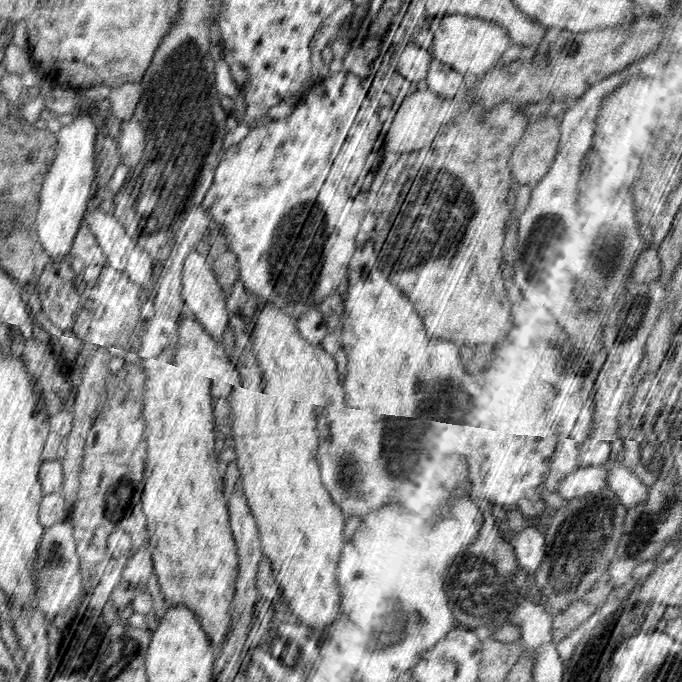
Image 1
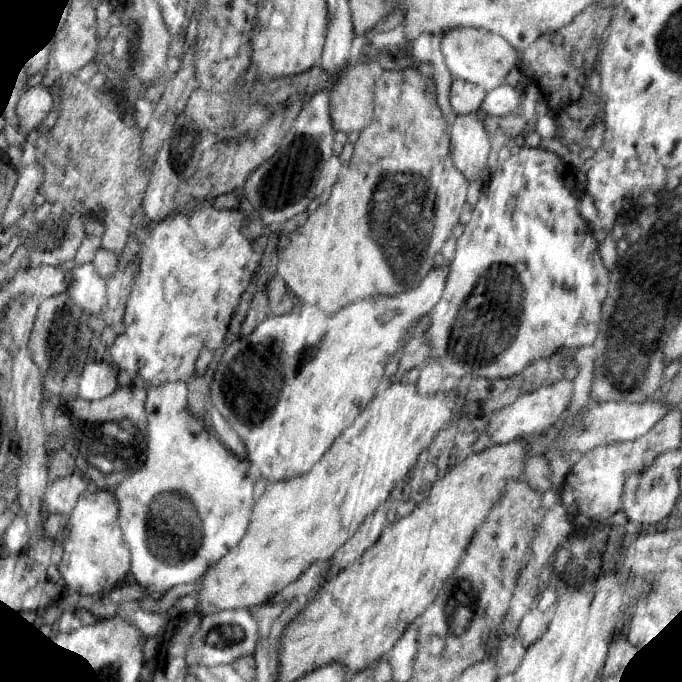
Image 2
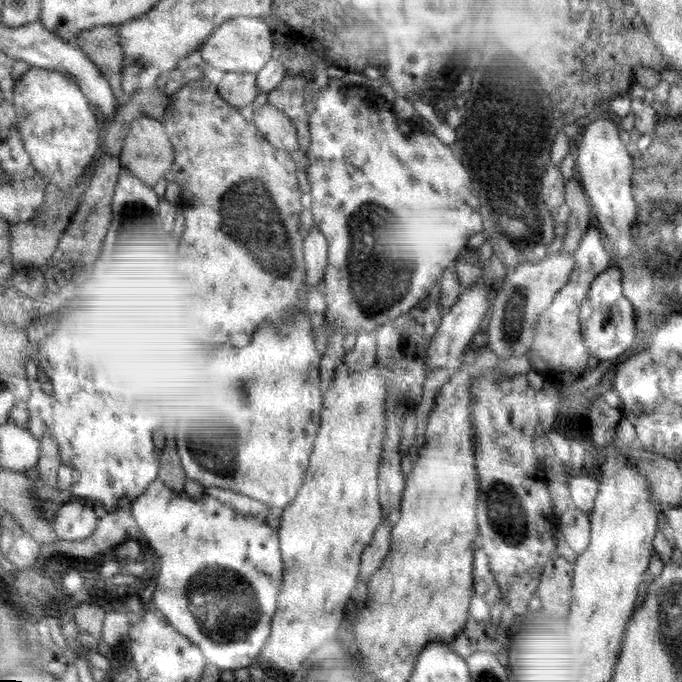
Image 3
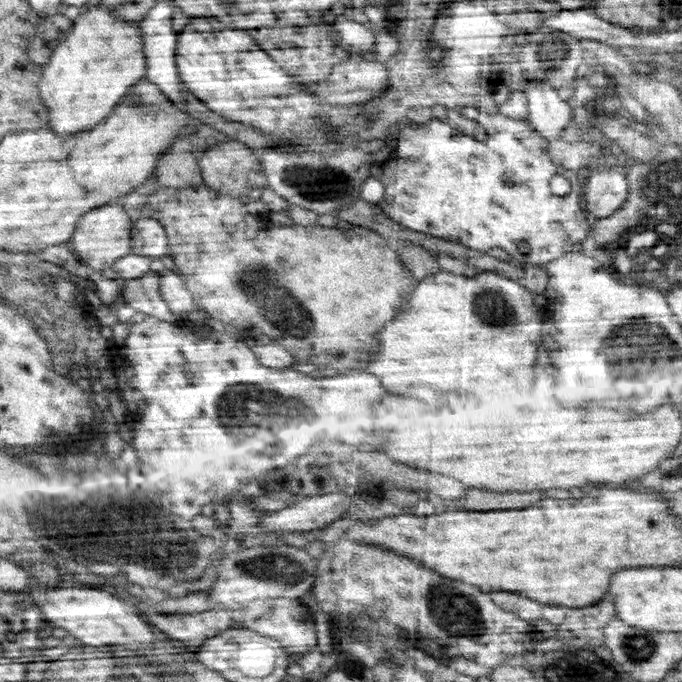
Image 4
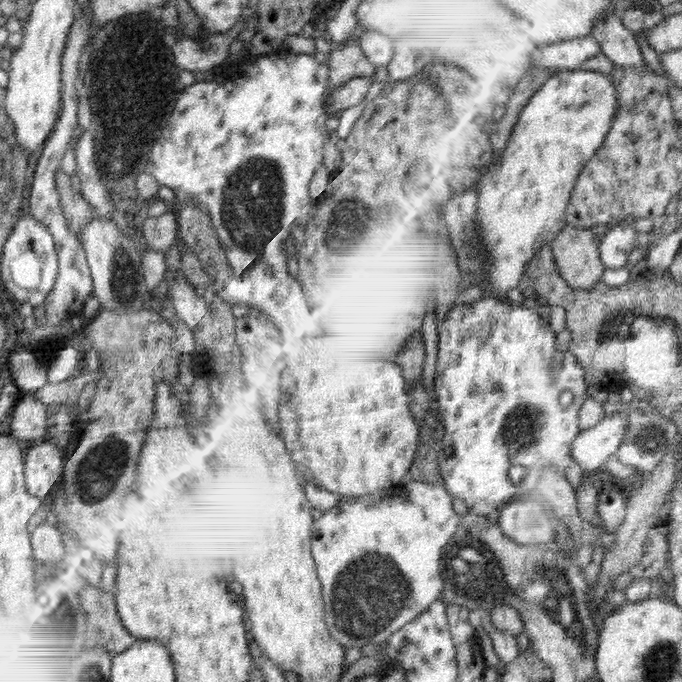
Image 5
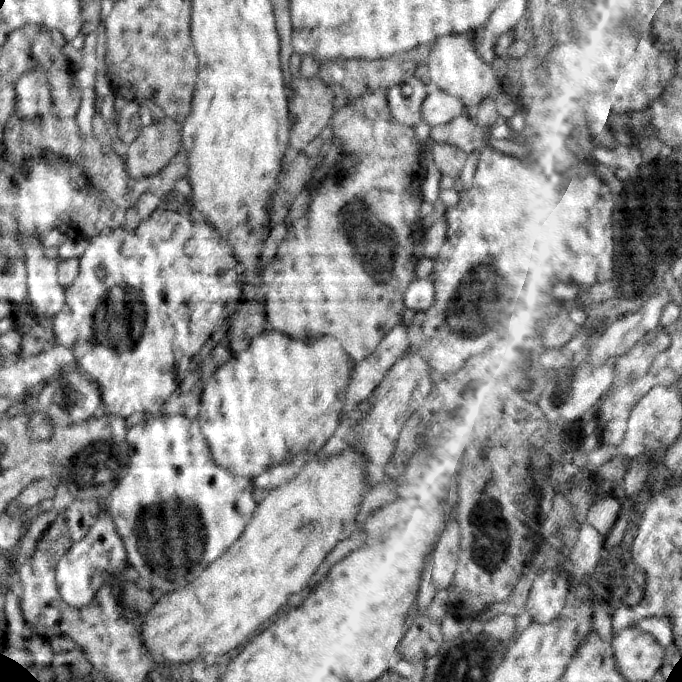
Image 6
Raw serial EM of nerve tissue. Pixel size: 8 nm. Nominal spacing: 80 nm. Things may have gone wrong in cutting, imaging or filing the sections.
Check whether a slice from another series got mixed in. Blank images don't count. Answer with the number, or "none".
none

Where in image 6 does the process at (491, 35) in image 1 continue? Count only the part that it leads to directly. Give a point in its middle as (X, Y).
(453, 67)

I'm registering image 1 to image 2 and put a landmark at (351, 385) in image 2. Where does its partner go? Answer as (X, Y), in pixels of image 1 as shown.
(369, 387)

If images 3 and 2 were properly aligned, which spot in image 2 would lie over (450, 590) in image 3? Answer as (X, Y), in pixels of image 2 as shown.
(372, 635)

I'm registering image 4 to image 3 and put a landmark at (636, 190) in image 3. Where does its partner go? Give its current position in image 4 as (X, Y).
(113, 656)

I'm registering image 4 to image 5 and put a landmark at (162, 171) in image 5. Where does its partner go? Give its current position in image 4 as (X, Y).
(189, 505)

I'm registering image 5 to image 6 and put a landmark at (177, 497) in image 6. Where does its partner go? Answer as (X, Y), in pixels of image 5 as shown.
(387, 555)

